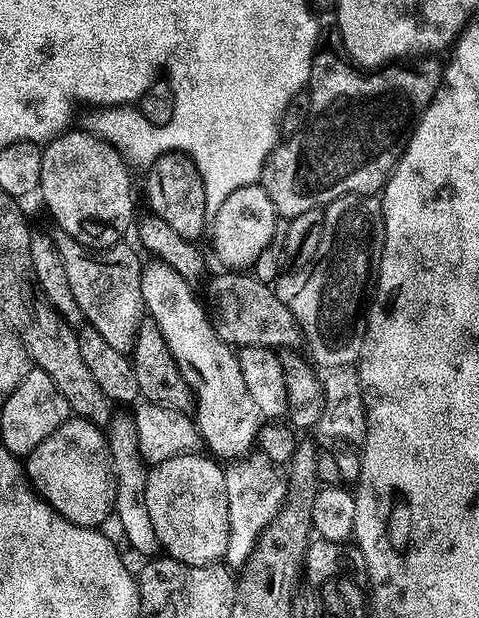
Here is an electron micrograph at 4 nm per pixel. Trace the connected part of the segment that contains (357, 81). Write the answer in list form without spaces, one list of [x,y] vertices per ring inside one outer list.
[[[316,52],[311,61],[311,102],[307,124],[293,136],[280,140],[267,157],[263,168],[263,190],[267,192],[269,199],[273,199],[273,207],[280,218],[290,219],[310,209],[322,210],[328,203],[344,197],[346,193],[378,194],[387,184],[387,176],[395,170],[399,156],[403,154],[403,146],[413,123],[431,106],[431,100],[439,90],[441,69],[431,61],[424,65],[388,63],[364,71],[336,53]]]

